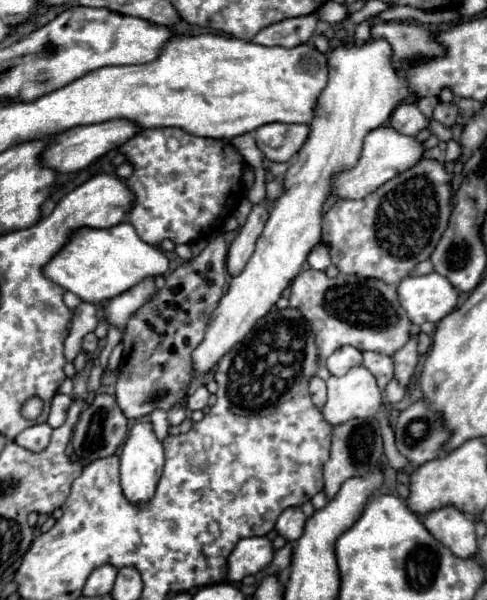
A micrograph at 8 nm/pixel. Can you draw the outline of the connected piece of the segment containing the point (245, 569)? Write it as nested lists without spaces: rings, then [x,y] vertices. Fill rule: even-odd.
[[[268,537],[240,539],[228,559],[228,581],[240,583],[242,577],[256,575],[272,561],[272,555],[274,547]]]

